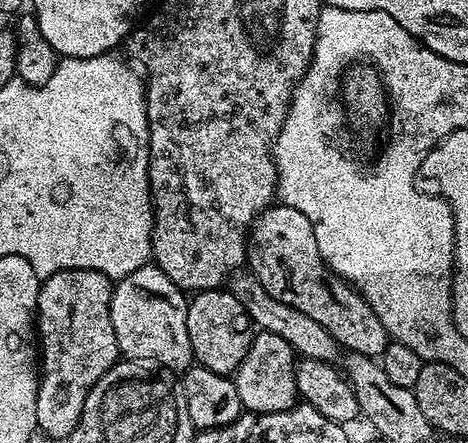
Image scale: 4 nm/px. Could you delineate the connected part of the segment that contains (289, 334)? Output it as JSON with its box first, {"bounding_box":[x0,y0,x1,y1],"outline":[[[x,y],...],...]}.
{"bounding_box":[229,270,341,364],"outline":[[[240,270],[231,277],[229,290],[245,306],[249,314],[252,325],[260,332],[277,334],[289,342],[289,346],[305,360],[320,360],[326,364],[335,364],[338,356],[341,356],[341,349],[333,334],[325,330],[325,326],[320,326],[314,318],[308,318],[306,314],[301,314],[301,310],[293,310],[293,306],[285,306],[285,302],[277,302],[273,294],[261,286],[261,282],[250,271]]]}

